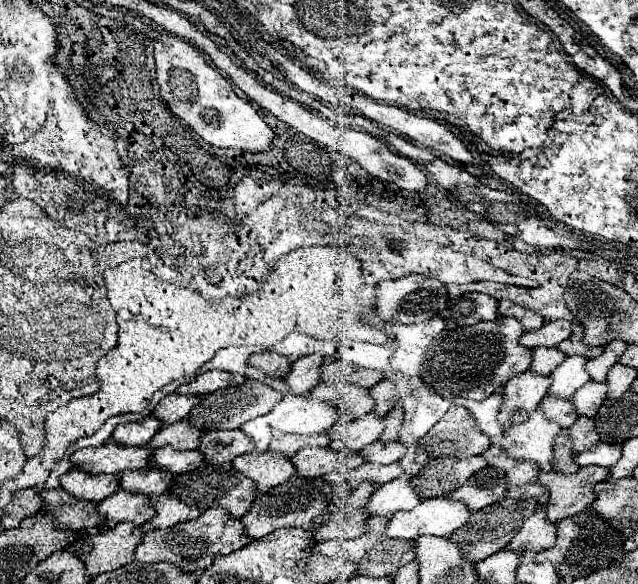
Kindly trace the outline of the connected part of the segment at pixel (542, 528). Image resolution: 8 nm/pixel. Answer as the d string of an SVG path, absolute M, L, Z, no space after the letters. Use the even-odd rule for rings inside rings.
M540 502L540 508L534 512L532 518L524 522L518 536L506 546L508 550L522 550L522 552L540 552L552 548L556 544L556 524L546 520L546 502Z

